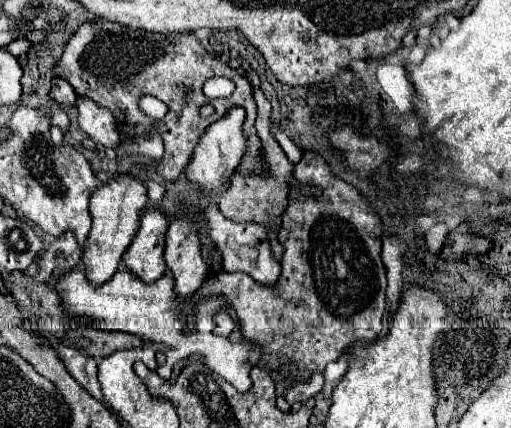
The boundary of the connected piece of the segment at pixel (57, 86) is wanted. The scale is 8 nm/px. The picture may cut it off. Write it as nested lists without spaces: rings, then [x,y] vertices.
[[[54,77],[52,81],[52,89],[50,89],[50,97],[52,101],[56,101],[62,107],[72,107],[76,103],[76,93],[72,89],[72,85],[60,77]]]

